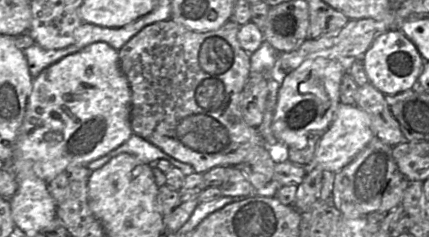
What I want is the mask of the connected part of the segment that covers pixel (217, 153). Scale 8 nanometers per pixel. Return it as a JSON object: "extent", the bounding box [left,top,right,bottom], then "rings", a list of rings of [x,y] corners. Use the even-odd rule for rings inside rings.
{"extent":[119,19,265,173],"rings":[[[168,19],[144,27],[119,50],[120,67],[131,88],[131,127],[133,133],[157,146],[174,159],[190,164],[197,173],[205,173],[218,166],[237,166],[244,161],[252,148],[264,146],[265,143],[257,128],[248,125],[242,114],[242,92],[251,75],[251,65],[250,54],[241,47],[238,41],[240,26],[242,25],[229,20],[217,30],[196,32],[175,22],[173,19]]]}

